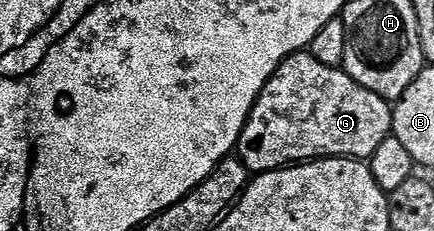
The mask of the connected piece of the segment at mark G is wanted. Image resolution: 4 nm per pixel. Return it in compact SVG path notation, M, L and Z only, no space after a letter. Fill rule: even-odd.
M303 50L289 56L258 95L258 101L252 106L248 122L238 139L236 155L251 174L274 172L277 168L323 158L349 158L366 162L372 154L376 154L376 146L392 135L393 127L391 101L360 86L360 82L352 79L342 68L324 66L324 62L316 62L309 51Z

